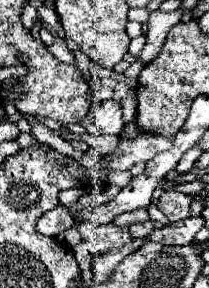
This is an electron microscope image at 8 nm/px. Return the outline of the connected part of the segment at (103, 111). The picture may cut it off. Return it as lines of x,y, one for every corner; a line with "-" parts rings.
105,100
95,108
95,124
103,134
121,134
123,130
123,108
117,100

